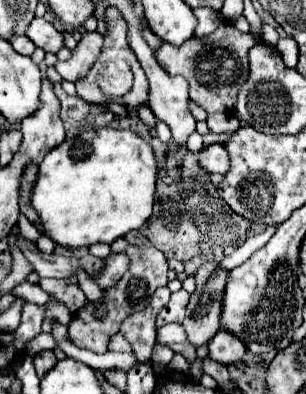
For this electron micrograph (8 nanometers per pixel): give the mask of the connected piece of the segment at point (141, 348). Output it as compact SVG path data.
M167 287L157 289L151 297L149 307L137 315L131 315L121 325L121 335L131 343L133 353L143 363L149 361L149 357L151 357L153 345L155 345L155 335L157 335L155 333L155 317L169 301L169 295L171 295L171 291Z

